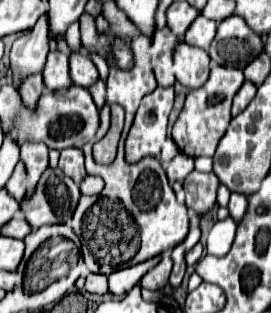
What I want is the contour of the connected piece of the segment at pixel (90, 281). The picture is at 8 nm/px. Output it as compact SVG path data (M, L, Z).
M87 274L85 276L85 290L91 294L105 294L107 292L107 276Z

